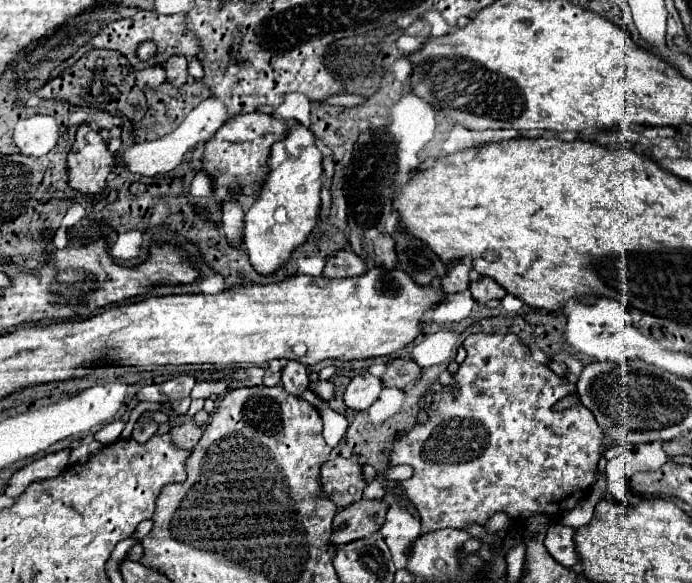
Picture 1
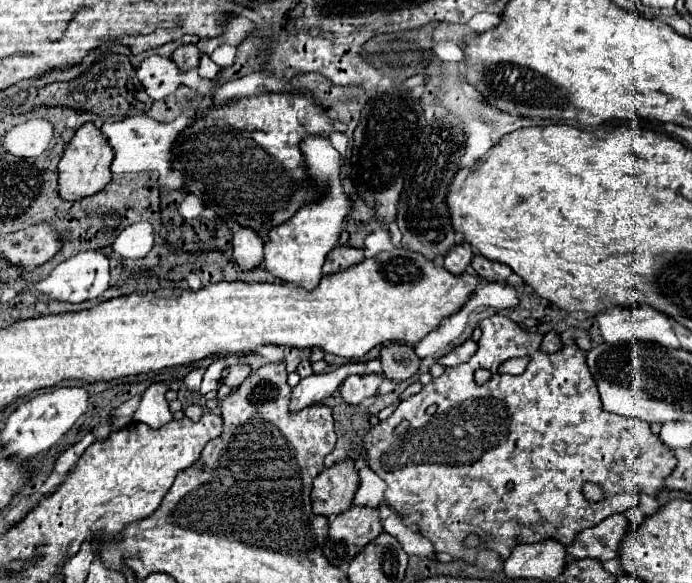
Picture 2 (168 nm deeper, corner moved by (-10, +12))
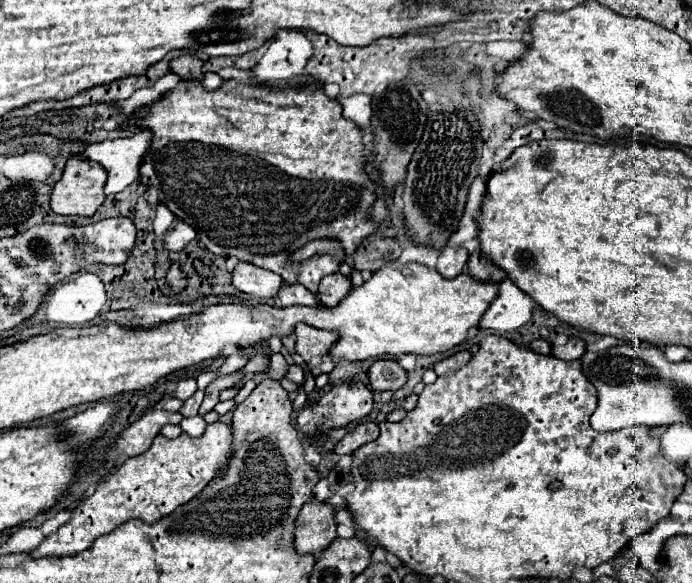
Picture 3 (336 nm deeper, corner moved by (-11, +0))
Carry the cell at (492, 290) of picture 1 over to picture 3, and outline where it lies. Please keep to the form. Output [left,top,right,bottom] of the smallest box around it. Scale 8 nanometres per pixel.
[468,250,506,282]

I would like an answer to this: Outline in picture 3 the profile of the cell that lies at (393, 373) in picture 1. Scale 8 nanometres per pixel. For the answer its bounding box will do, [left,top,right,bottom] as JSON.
[368,360,406,392]

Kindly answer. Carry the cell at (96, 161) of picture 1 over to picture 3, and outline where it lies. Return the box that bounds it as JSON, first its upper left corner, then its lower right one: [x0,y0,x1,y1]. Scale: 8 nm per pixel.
[50,154,106,216]

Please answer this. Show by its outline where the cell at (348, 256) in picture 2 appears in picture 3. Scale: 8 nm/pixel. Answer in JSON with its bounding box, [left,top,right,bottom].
[318,272,350,308]

